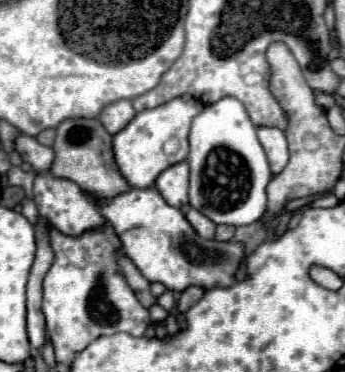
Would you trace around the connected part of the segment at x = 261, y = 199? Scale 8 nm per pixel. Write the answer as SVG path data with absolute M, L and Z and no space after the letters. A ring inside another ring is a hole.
M221 98L193 118L189 132L189 204L215 224L247 226L267 212L267 184L273 178L265 150L237 98Z

